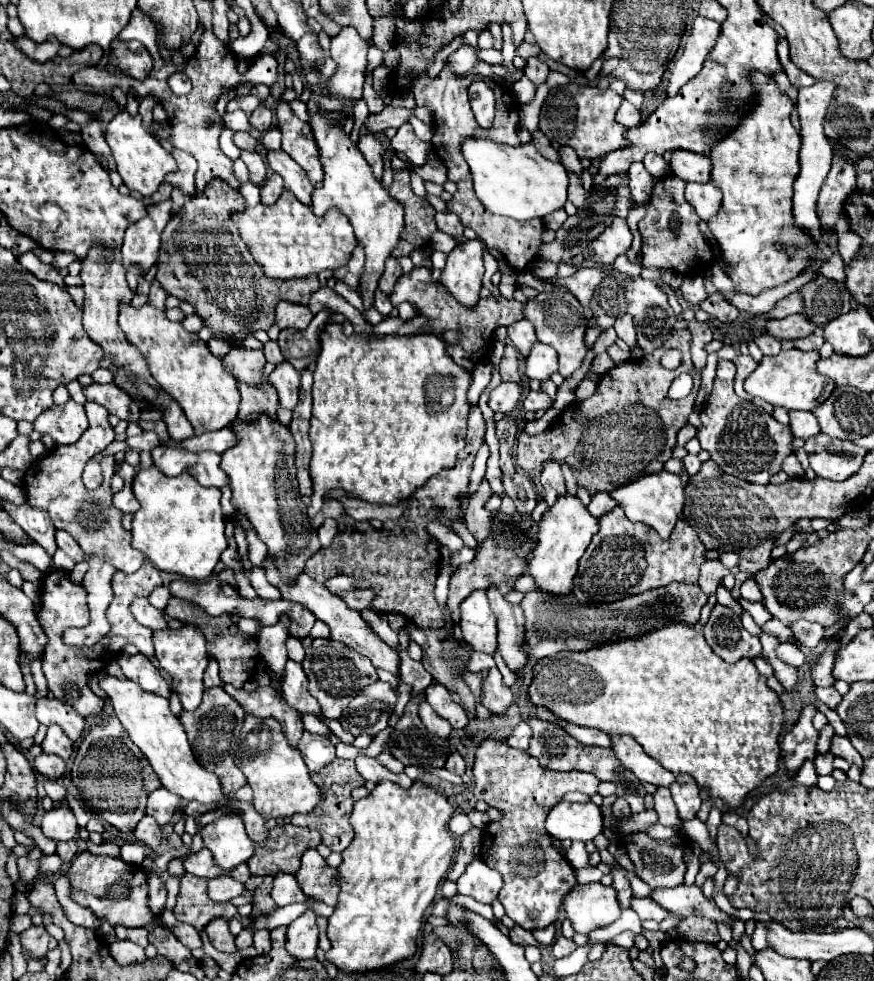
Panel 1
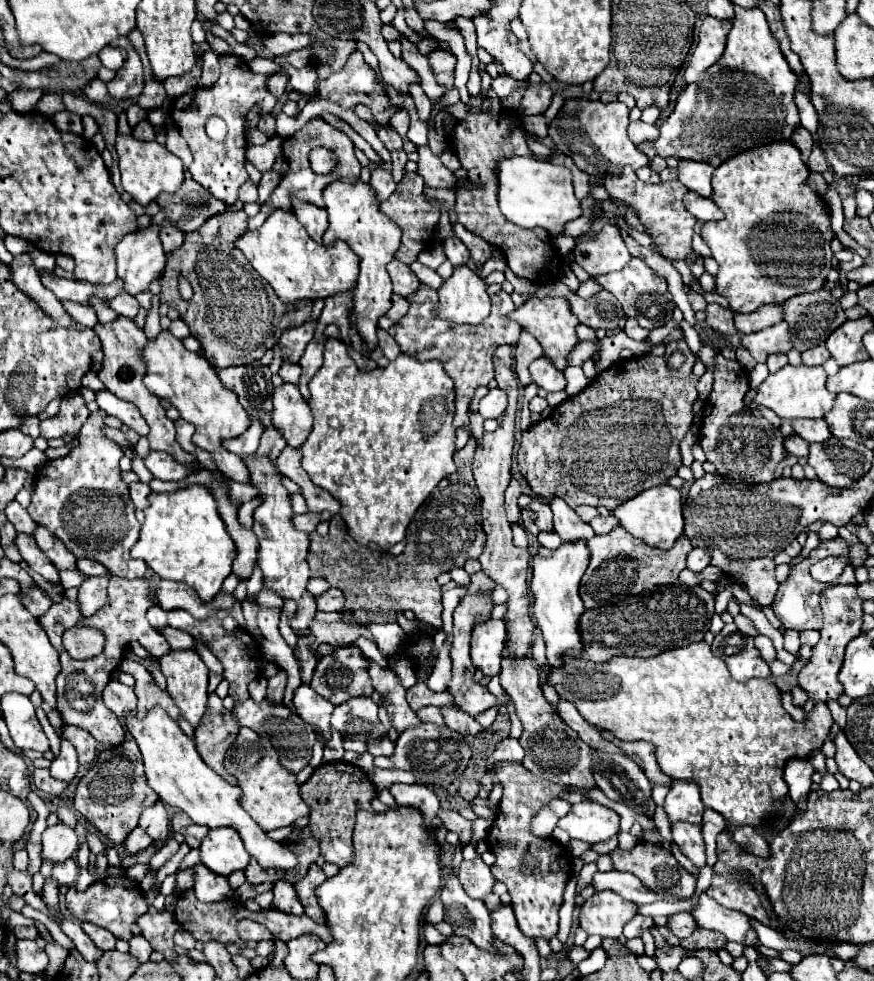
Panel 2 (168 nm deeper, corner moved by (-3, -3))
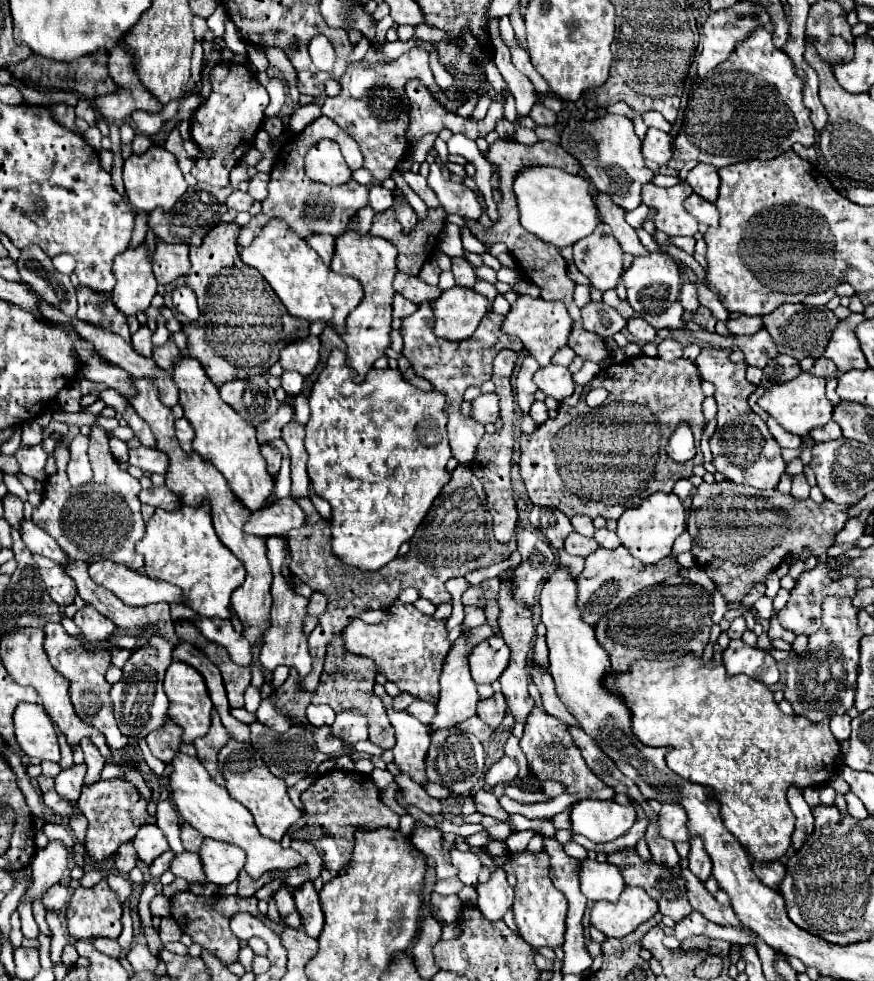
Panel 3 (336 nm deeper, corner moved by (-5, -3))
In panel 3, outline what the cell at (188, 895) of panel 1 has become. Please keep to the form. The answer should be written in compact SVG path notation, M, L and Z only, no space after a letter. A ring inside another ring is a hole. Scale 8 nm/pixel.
M181 892L171 898L171 916L179 924L181 932L191 936L195 944L217 956L223 964L231 964L239 960L239 938L229 928L229 920L237 912L251 912L251 898L243 900L239 896L229 896L229 898L195 896L191 892Z

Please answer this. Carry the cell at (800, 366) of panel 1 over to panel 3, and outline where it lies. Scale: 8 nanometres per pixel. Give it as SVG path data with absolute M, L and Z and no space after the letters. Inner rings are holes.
M809 372L799 374L799 378L767 388L765 394L759 398L759 406L777 420L779 426L783 426L787 432L797 436L807 436L809 430L817 426L825 426L831 420L833 406L825 396L825 378L817 378Z

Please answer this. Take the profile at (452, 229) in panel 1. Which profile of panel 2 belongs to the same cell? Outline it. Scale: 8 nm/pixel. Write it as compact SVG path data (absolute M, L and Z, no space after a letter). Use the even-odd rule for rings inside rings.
M447 236L443 240L443 250L445 250L447 260L453 266L459 266L459 264L467 264L469 262L469 250L467 250L467 246L457 236Z

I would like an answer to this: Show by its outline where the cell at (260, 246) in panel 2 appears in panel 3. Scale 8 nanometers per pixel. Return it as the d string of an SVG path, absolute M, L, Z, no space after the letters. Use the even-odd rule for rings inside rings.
M269 220L259 236L241 250L241 260L263 274L291 316L303 318L307 322L321 320L337 334L343 334L349 312L363 300L363 286L359 280L335 274L331 268L327 268L319 254L315 254L315 250L311 250L305 240L287 230L283 220Z

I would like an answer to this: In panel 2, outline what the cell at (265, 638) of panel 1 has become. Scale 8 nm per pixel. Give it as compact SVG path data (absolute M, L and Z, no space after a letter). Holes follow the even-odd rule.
M279 668L277 676L275 676L275 678L269 678L267 698L269 698L269 700L277 700L277 702L281 702L281 700L283 700L285 686L287 686L287 672L285 672L283 668Z

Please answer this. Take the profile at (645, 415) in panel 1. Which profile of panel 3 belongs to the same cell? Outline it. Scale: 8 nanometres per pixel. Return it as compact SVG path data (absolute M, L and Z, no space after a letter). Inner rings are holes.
M637 356L631 360L625 360L621 364L611 364L601 368L601 372L593 378L593 382L587 386L599 388L603 386L609 396L599 408L589 408L585 400L579 400L577 406L559 406L559 416L547 420L541 424L533 434L521 434L521 476L527 486L527 496L535 506L545 508L557 508L569 518L575 514L585 514L589 518L613 518L617 520L625 510L639 506L647 496L655 492L671 492L675 482L681 478L691 478L693 466L703 465L704 458L701 452L699 440L702 438L703 425L703 392L701 392L701 378L699 370L693 362L685 358L677 358L671 362L665 362L661 358L647 358ZM691 418L693 422L693 436L697 456L695 460L687 464L673 462L665 454L667 440L675 426L683 420Z

